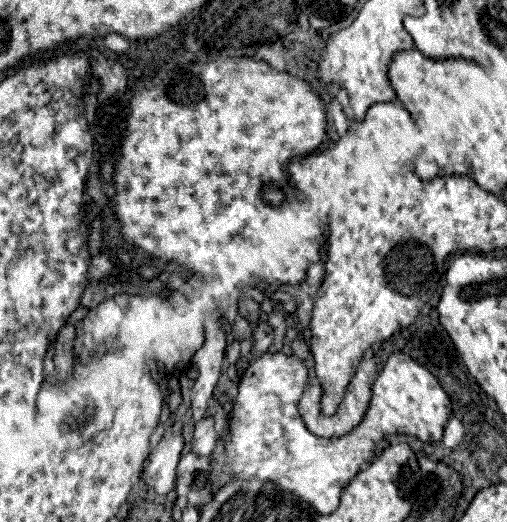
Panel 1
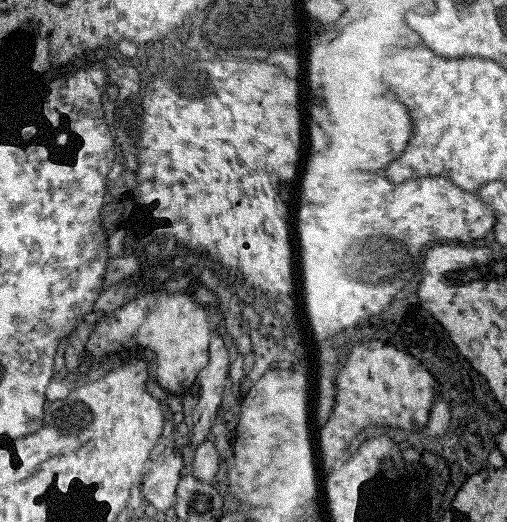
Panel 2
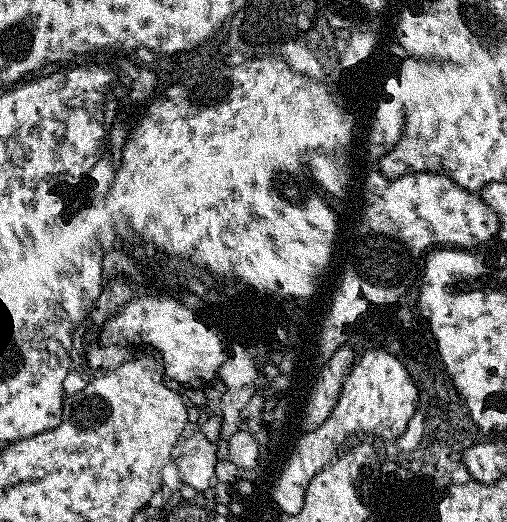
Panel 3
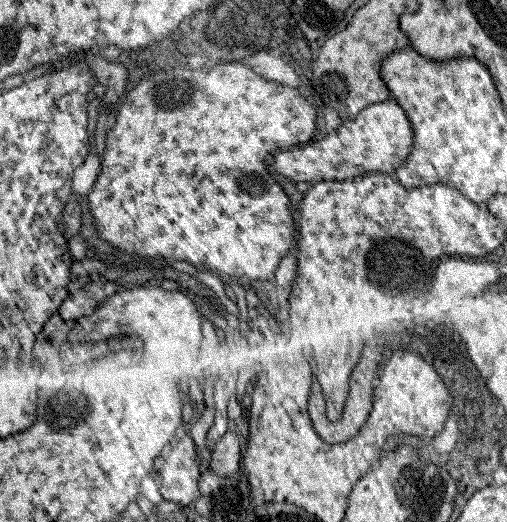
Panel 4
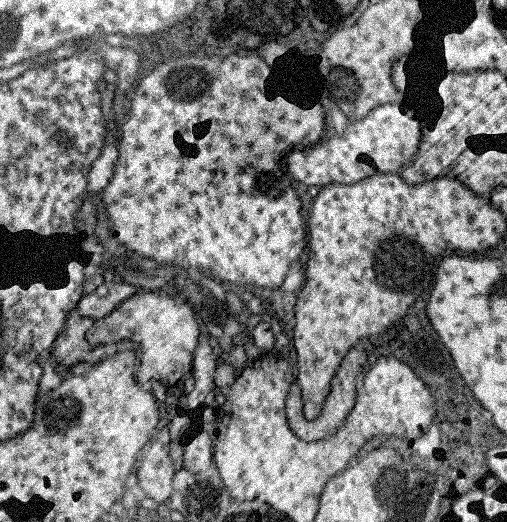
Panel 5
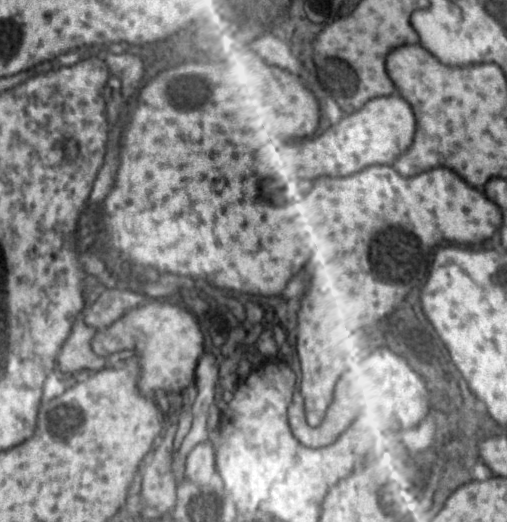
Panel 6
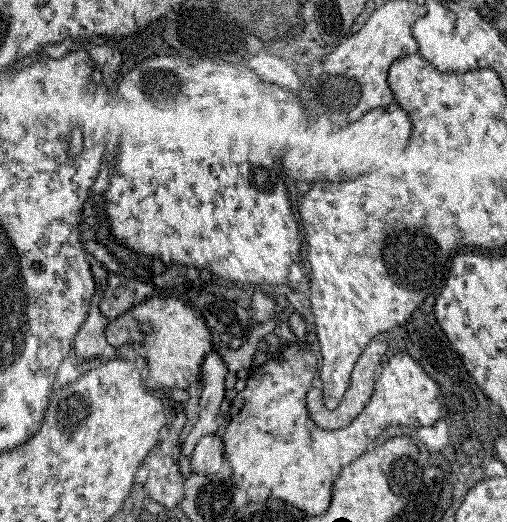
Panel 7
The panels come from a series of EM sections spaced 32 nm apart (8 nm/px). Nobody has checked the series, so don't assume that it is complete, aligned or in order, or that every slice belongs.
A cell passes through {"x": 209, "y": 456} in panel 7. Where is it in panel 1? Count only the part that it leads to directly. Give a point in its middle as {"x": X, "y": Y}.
{"x": 204, "y": 436}

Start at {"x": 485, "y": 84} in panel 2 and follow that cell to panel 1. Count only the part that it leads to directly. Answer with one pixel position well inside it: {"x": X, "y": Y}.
{"x": 480, "y": 121}

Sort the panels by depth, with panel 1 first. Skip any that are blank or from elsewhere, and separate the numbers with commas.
1, 2, 3, 4, 5, 6, 7

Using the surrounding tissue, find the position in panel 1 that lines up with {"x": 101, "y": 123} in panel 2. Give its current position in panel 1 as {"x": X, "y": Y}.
{"x": 82, "y": 116}

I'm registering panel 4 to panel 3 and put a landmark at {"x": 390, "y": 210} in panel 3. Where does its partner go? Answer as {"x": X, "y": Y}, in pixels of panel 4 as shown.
{"x": 409, "y": 219}

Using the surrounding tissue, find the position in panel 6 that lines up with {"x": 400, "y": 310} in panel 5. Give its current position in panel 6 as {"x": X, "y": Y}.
{"x": 396, "y": 302}

